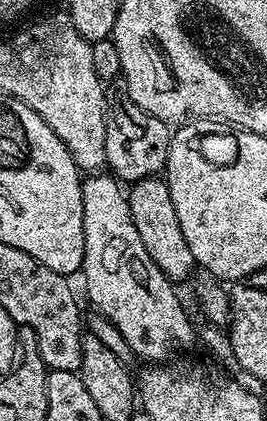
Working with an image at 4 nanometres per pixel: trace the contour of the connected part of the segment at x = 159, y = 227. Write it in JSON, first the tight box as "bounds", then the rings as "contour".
{"bounds":[127,176,195,283],"contour":[[[160,176],[144,177],[128,186],[127,196],[131,207],[131,219],[135,219],[135,231],[139,231],[139,239],[143,239],[147,255],[155,259],[155,267],[159,267],[159,271],[163,271],[163,275],[167,275],[170,281],[180,283],[195,269],[195,262],[191,255],[191,247],[187,247],[187,239],[183,239],[183,227],[179,227],[175,203],[171,203],[168,180]]]}

